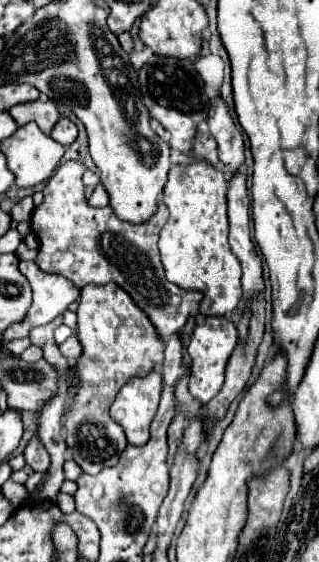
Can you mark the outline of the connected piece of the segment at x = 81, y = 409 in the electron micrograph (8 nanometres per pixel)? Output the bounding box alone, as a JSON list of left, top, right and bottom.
[66,283,166,475]

